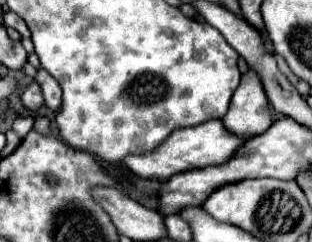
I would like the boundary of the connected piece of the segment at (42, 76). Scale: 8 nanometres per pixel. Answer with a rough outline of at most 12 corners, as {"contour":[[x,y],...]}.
{"contour":[[38,69],[46,107],[60,107],[62,89],[48,71]]}

